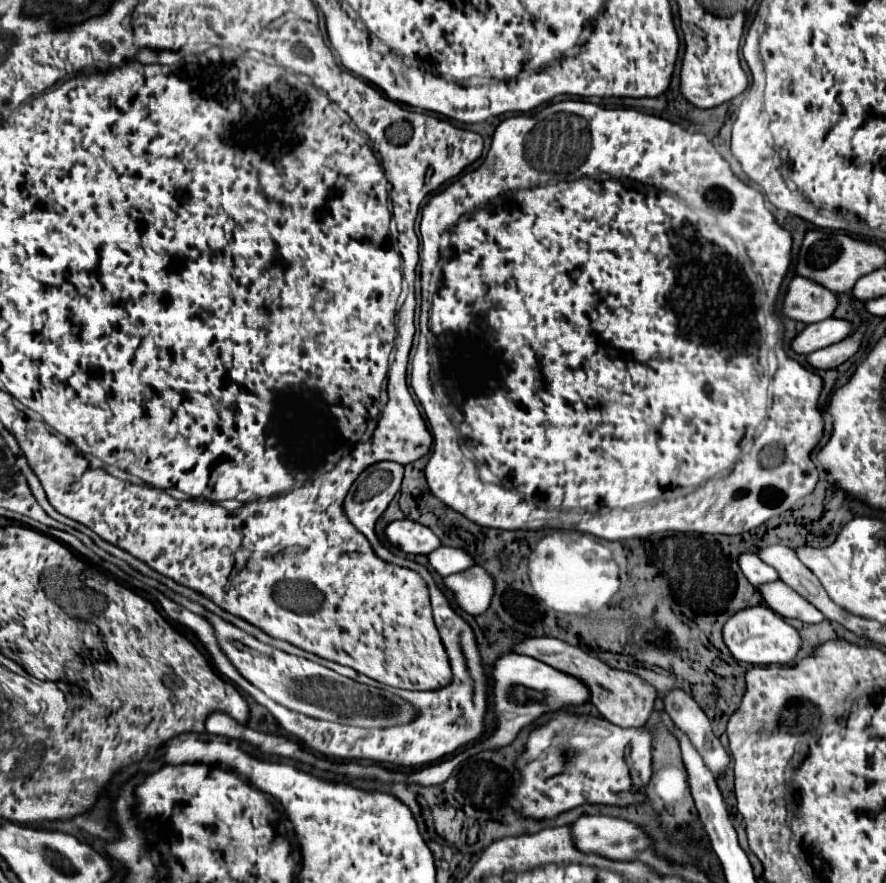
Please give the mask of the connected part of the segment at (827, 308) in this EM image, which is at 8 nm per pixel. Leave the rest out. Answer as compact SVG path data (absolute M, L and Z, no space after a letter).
M795 277L789 283L783 313L795 321L803 321L807 325L829 319L839 305L839 295L829 291L807 277Z

